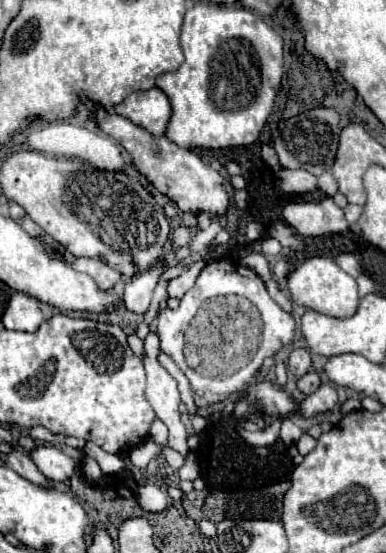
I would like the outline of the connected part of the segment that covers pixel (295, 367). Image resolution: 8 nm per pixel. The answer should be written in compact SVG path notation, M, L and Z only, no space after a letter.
M293 349L289 355L289 373L297 379L303 377L311 369L311 357L305 349Z

